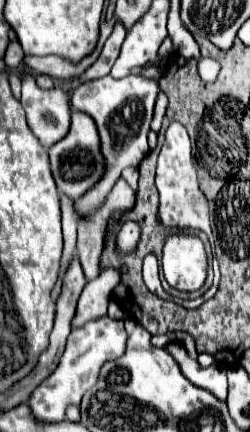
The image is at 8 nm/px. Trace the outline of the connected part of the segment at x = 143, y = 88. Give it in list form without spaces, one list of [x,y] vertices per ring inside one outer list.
[[[129,74],[125,78],[111,78],[103,76],[97,80],[89,80],[87,84],[79,84],[71,96],[71,106],[79,112],[85,112],[93,118],[99,140],[101,140],[101,154],[105,160],[105,174],[97,180],[97,184],[87,190],[77,202],[75,210],[79,218],[89,216],[101,204],[105,202],[107,194],[119,180],[123,168],[129,166],[139,166],[139,162],[147,156],[149,146],[147,146],[147,132],[149,132],[149,122],[153,116],[153,106],[155,106],[155,96],[159,94],[159,82],[143,78],[139,74]]]

